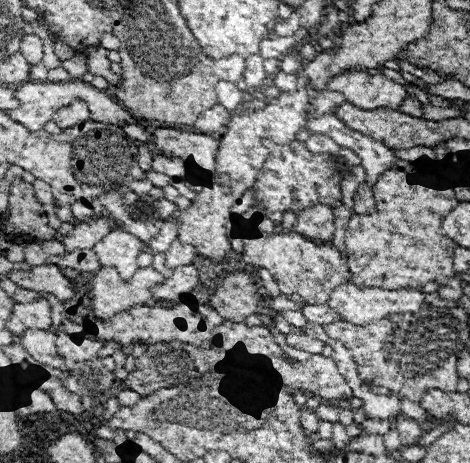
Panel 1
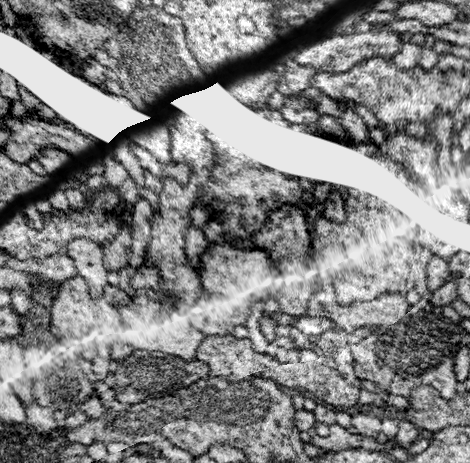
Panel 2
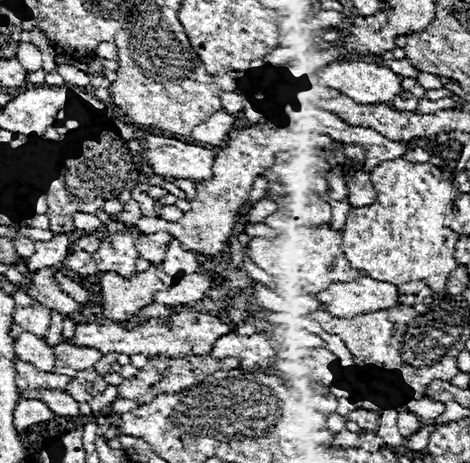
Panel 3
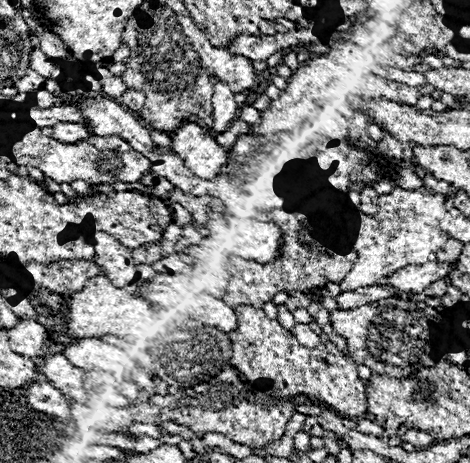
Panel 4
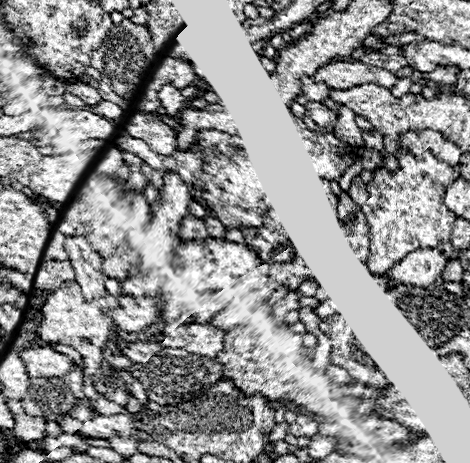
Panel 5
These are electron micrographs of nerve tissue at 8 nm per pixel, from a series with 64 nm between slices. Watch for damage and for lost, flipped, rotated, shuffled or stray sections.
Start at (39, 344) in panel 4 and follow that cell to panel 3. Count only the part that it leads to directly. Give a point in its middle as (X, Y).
(38, 320)

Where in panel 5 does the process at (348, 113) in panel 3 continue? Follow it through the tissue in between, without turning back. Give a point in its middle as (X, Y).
(391, 117)

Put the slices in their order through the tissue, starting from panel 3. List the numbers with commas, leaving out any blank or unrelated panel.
3, 1, 2, 5, 4

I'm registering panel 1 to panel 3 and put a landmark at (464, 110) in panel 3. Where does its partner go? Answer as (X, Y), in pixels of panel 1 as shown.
(465, 117)

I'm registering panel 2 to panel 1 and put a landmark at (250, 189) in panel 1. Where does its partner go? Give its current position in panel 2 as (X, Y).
(208, 187)

